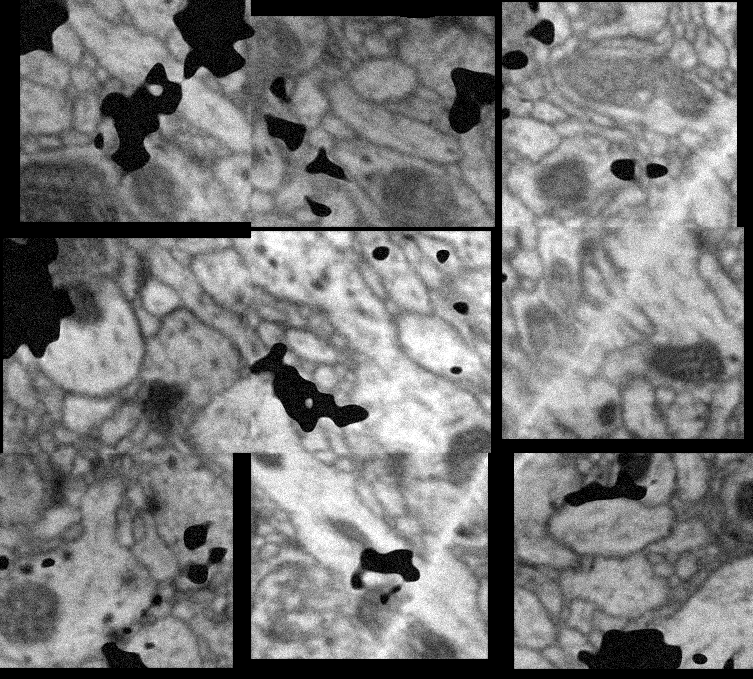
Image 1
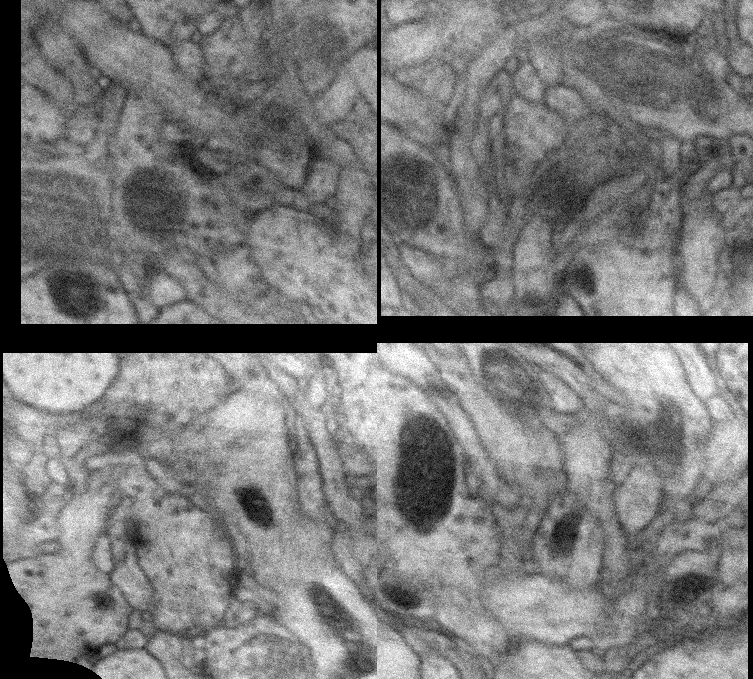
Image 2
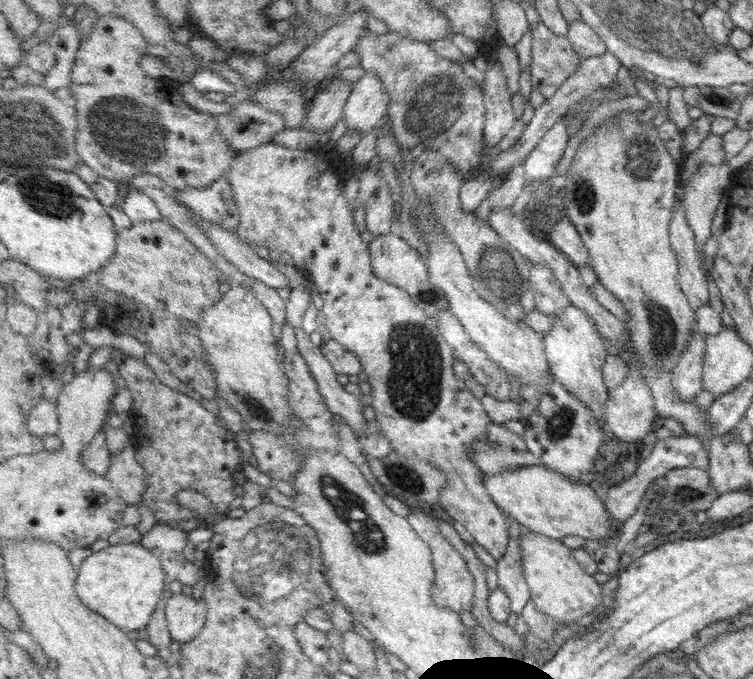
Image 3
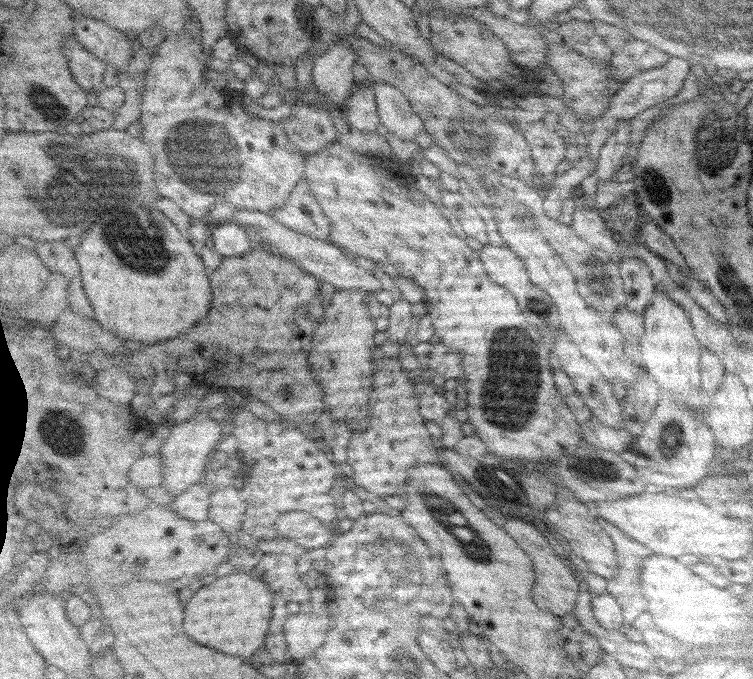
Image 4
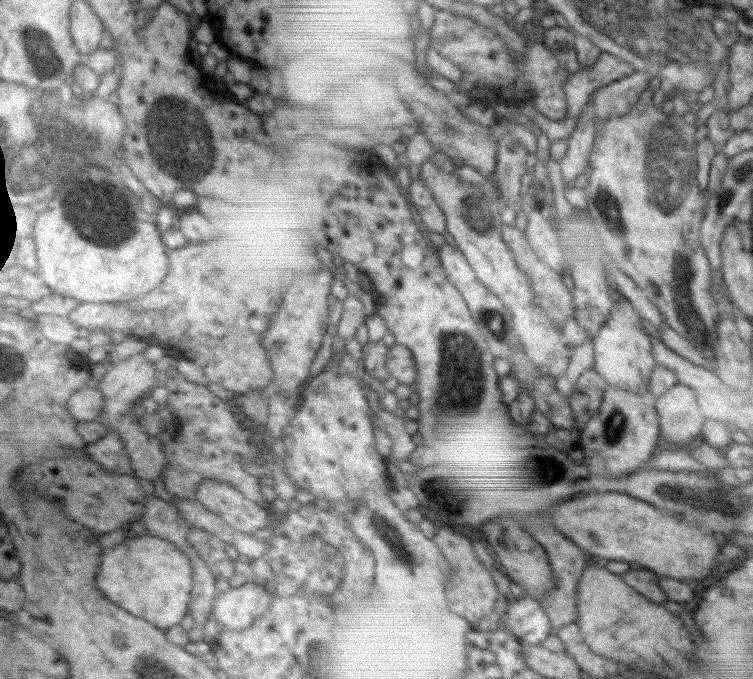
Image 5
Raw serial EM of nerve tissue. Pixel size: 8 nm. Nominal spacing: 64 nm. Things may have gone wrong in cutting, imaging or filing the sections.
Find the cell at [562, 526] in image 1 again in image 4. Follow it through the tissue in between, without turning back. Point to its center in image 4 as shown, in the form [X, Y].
[668, 525]

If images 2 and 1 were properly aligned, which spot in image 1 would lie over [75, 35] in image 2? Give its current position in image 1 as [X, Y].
[70, 28]

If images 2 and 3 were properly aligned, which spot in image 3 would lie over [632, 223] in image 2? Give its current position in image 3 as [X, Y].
[639, 154]

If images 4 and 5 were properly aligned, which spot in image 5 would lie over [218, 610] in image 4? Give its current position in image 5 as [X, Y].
[137, 573]

